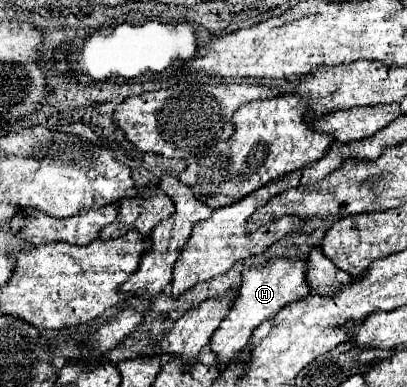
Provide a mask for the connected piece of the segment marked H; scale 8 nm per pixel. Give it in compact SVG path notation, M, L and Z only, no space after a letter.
M277 257L269 259L265 265L251 267L241 273L241 289L239 295L229 311L229 315L221 321L221 325L211 335L211 351L217 355L217 363L227 367L233 361L247 361L251 357L251 335L267 319L273 319L285 305L291 301L301 301L311 293L307 285L307 259L291 259L291 257Z

